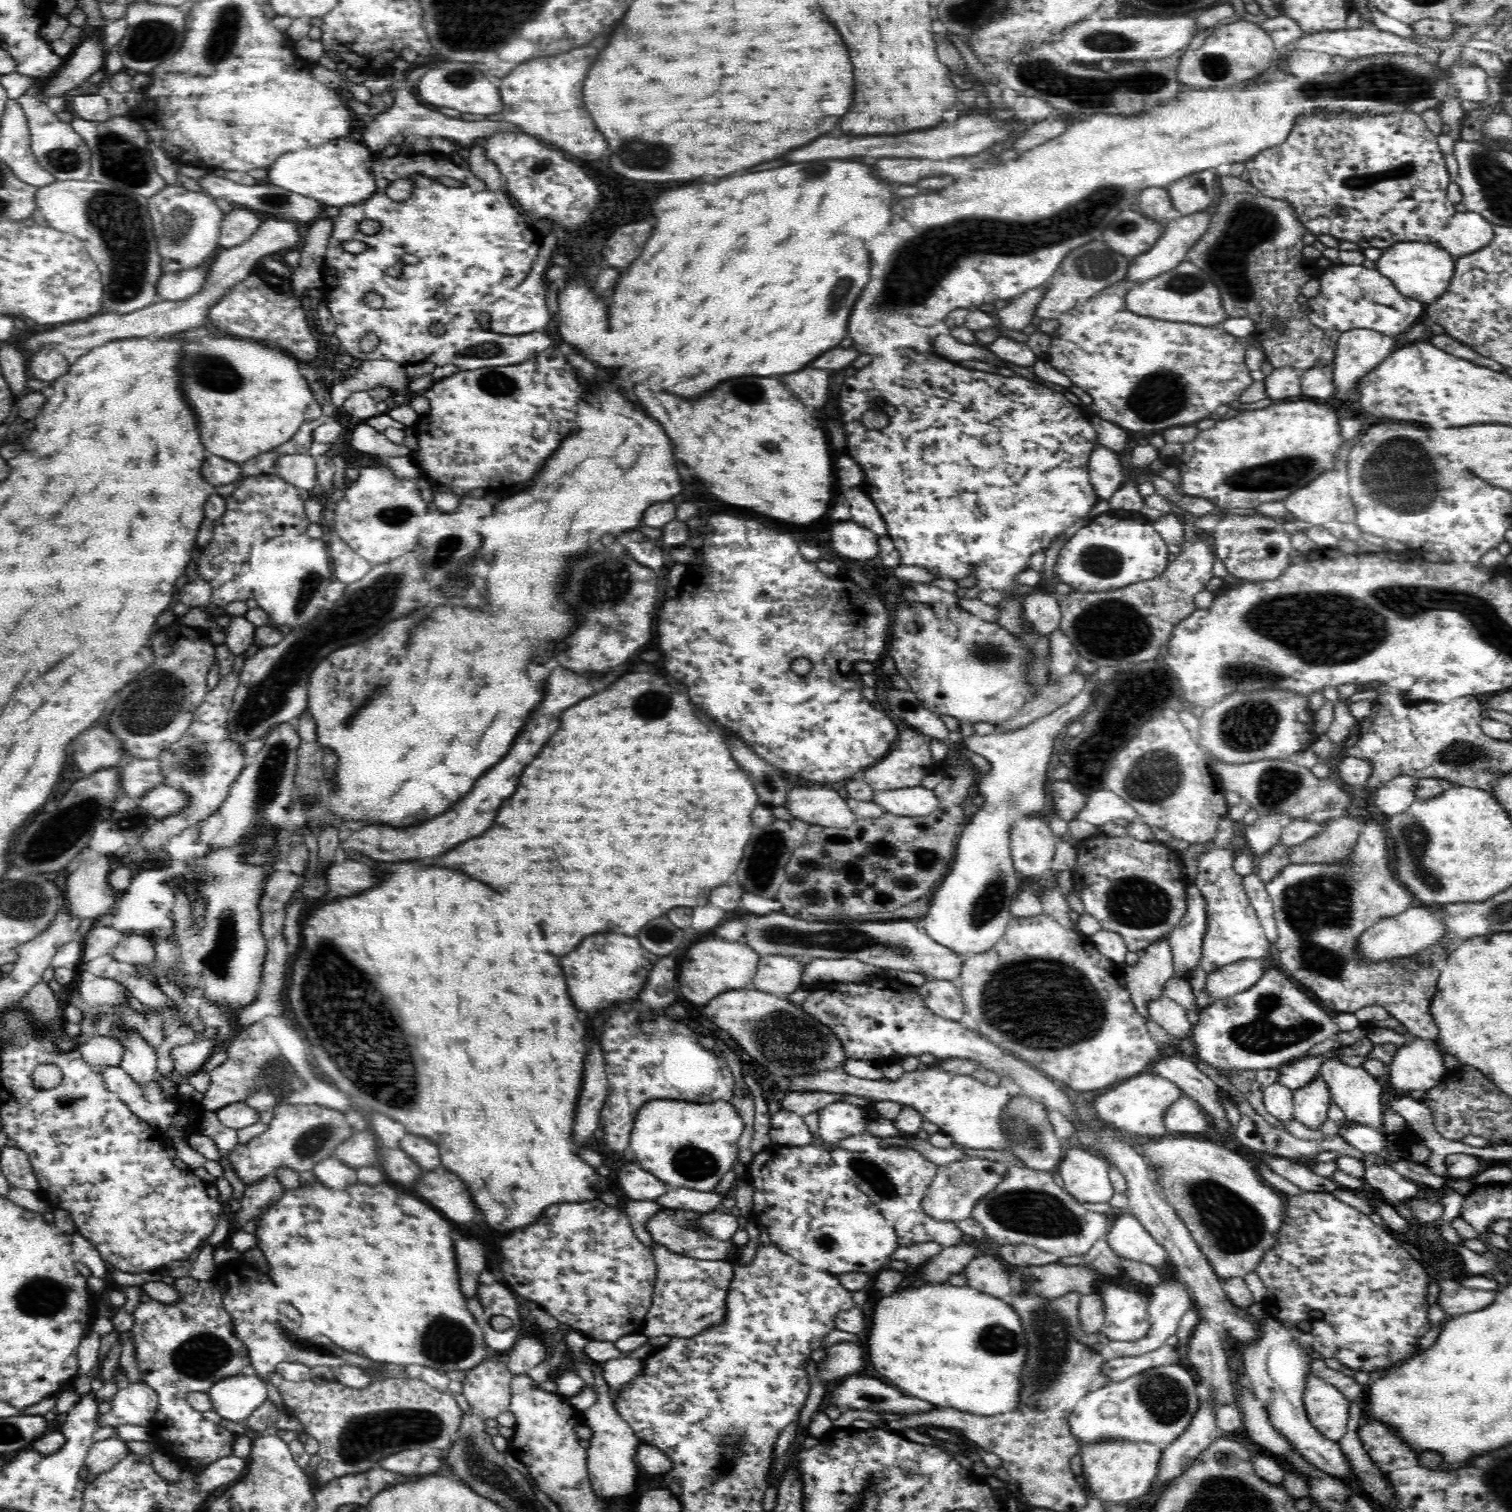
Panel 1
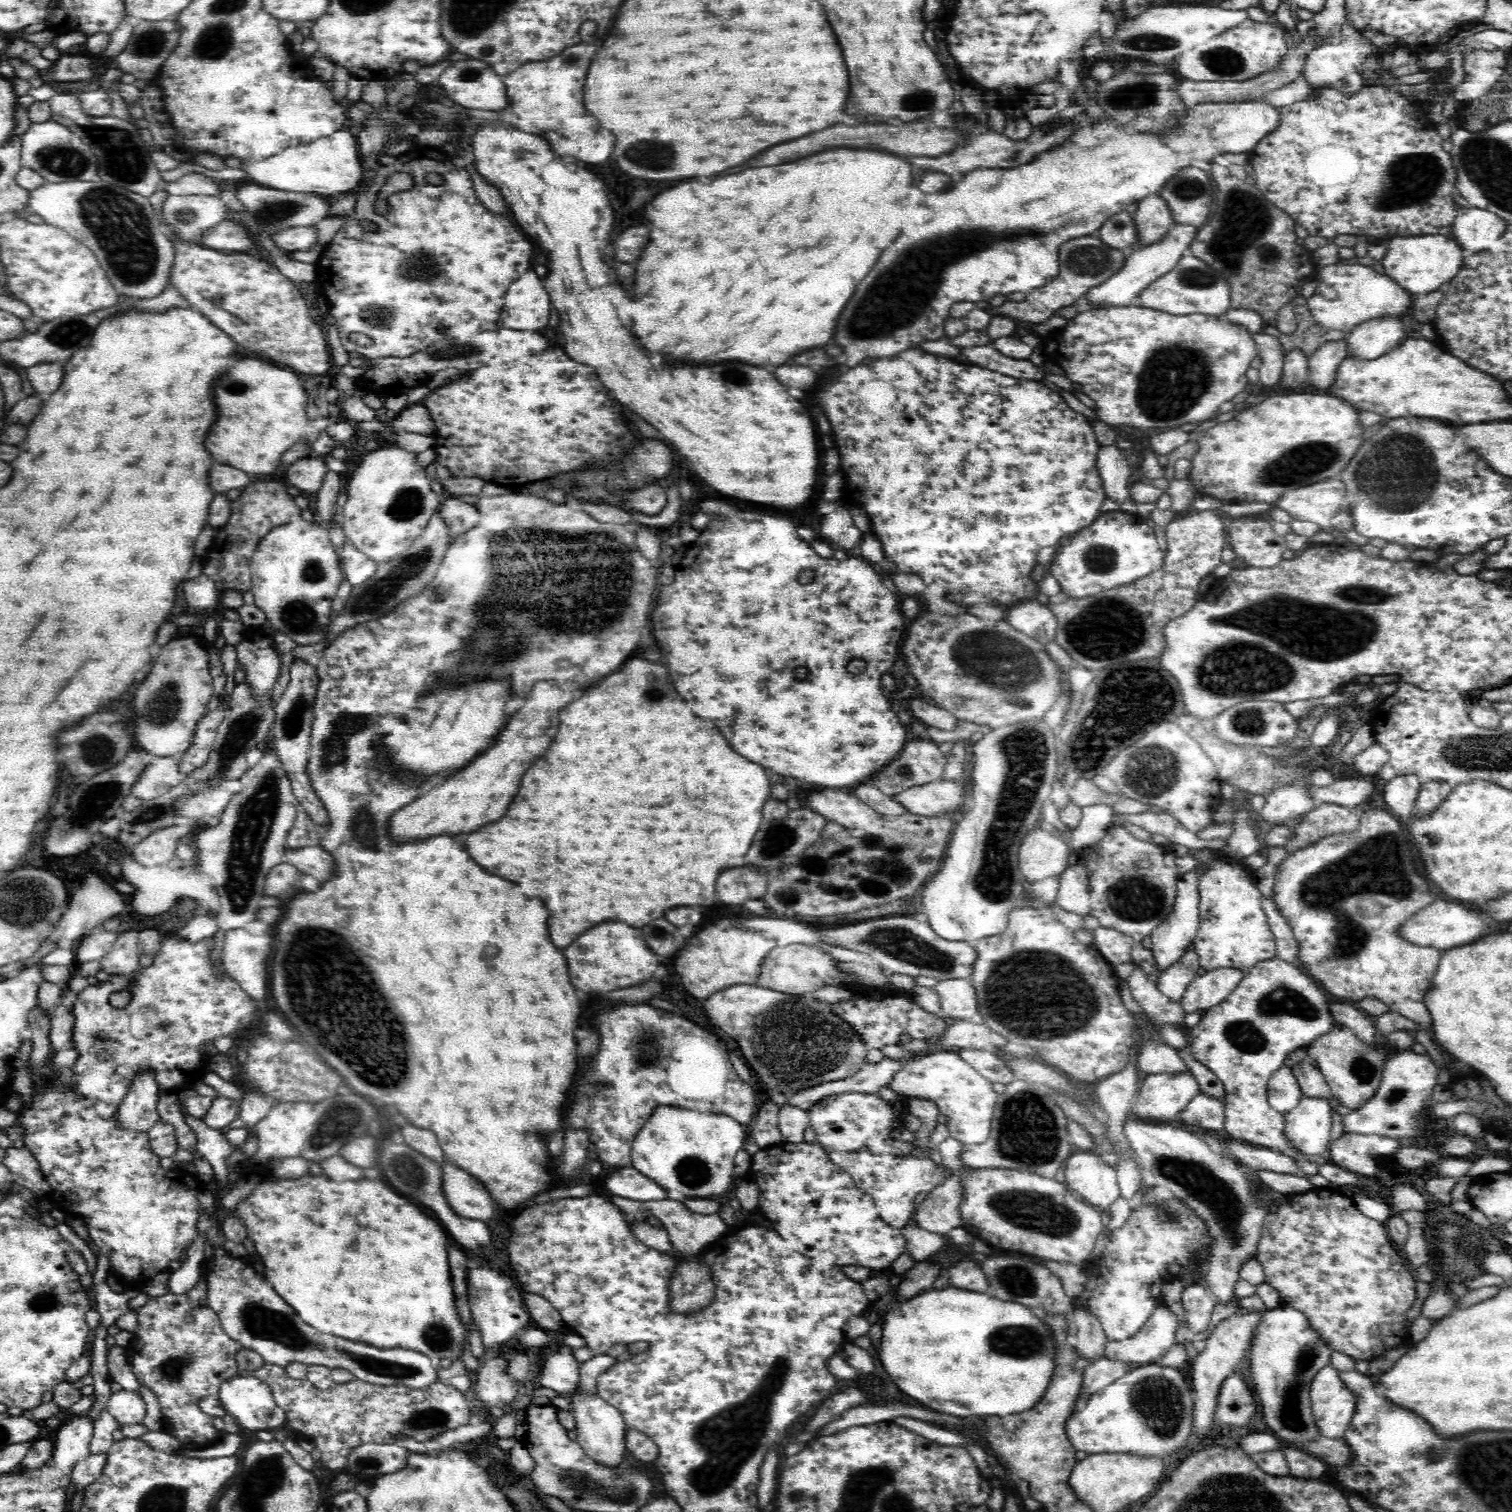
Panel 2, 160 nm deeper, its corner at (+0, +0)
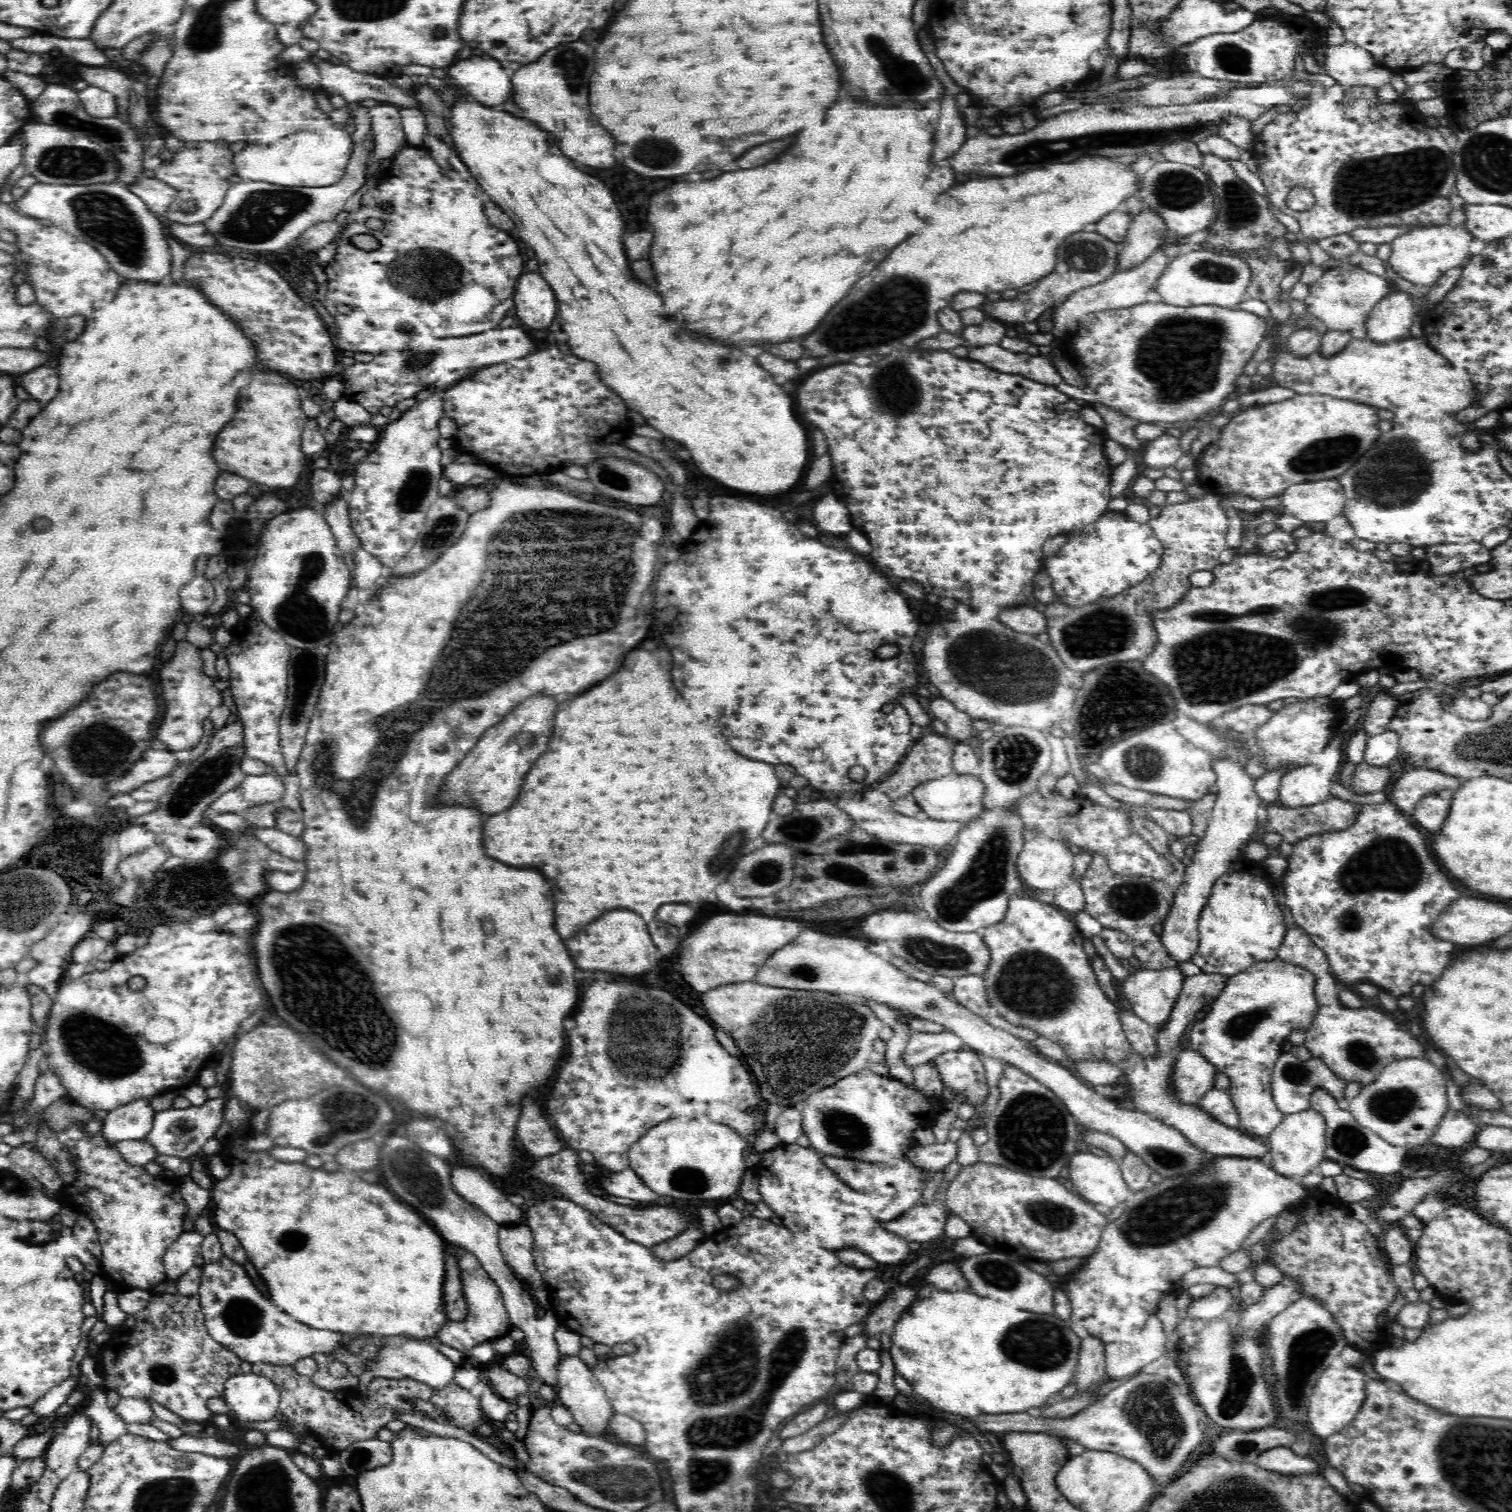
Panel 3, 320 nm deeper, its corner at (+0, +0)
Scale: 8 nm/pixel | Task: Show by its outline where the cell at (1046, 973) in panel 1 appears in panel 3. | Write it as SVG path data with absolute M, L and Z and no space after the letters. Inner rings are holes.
M1014 896L1010 898L1004 920L978 930L977 934L990 949L990 964L984 974L984 983L992 1014L998 1014L1013 1024L1027 1026L1062 1045L1068 1059L1075 1064L1084 1059L1102 1059L1118 1065L1132 1052L1132 1045L1121 1025L1119 1009L1097 983L1091 960L1082 950L1085 938L1067 913L1034 898Z

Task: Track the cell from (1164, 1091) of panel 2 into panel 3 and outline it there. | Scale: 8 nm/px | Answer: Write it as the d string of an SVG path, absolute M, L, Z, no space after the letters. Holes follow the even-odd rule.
M1192 1047L1182 1048L1177 1053L1170 1074L1170 1087L1180 1101L1196 1103L1210 1089L1214 1089L1217 1071L1208 1059L1198 1054Z

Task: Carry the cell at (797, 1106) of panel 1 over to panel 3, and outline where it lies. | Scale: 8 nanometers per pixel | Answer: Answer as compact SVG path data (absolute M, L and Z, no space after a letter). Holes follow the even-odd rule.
M912 1031L909 1034L902 1059L906 1065L914 1068L923 1062L928 1062L952 1050L966 1049L964 1041L952 1031L944 1032L918 1032Z

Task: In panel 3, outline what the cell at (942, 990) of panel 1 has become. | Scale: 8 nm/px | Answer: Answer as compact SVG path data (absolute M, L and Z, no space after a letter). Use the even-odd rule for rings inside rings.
M967 974L952 978L954 990L951 996L961 1006L968 1008L976 1015L989 1017L992 1015L992 1007L987 998L984 975Z

